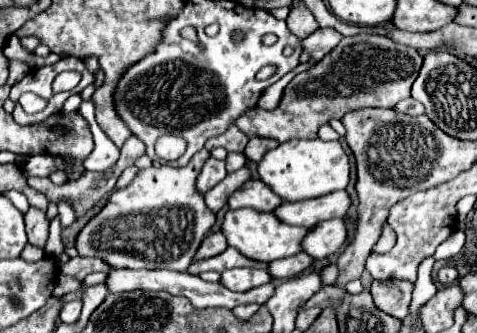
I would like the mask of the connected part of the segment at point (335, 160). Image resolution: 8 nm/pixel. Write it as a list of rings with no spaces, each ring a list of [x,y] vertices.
[[[292,139],[268,151],[258,163],[258,173],[260,179],[270,185],[284,201],[302,201],[346,189],[350,181],[350,161],[340,141]]]

